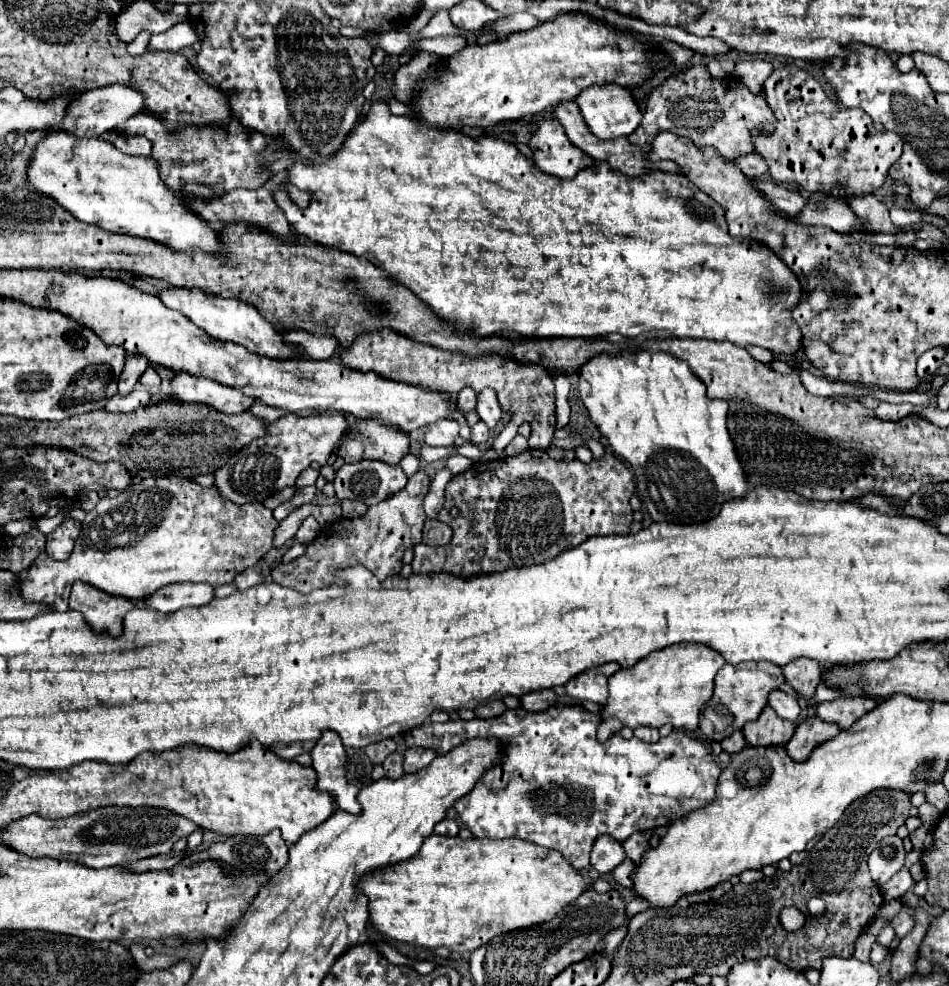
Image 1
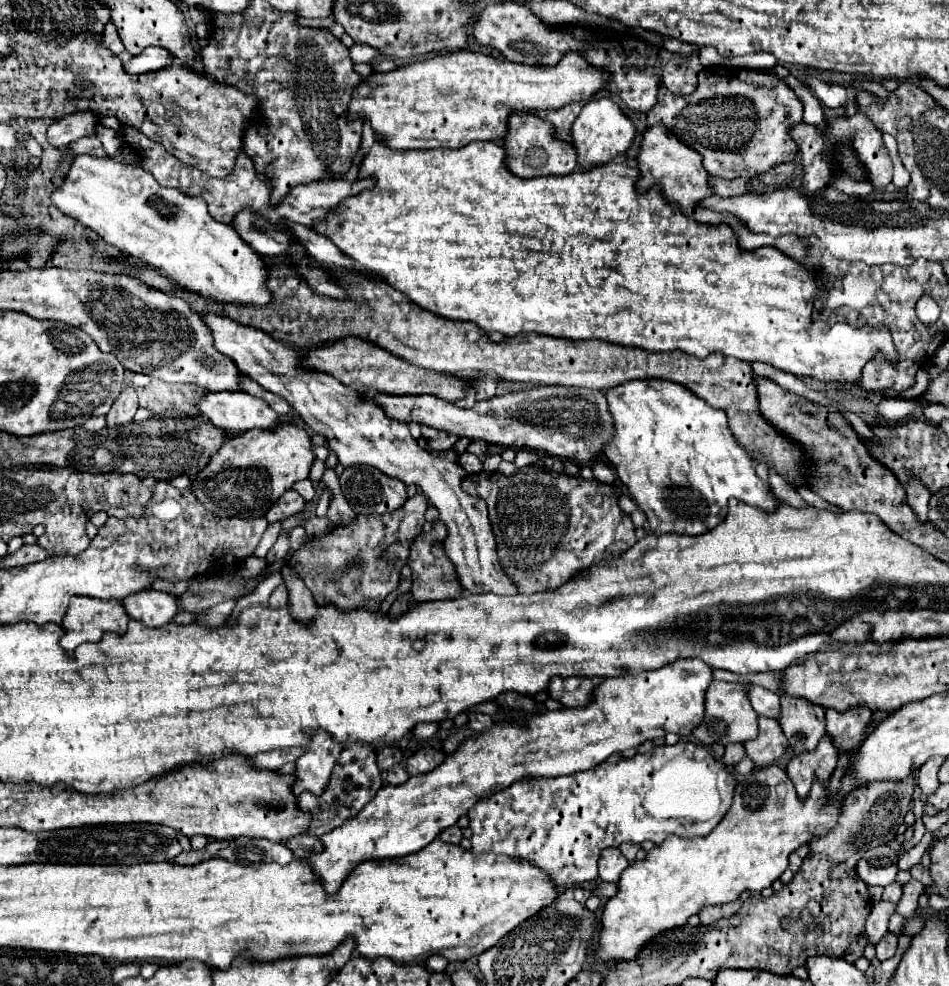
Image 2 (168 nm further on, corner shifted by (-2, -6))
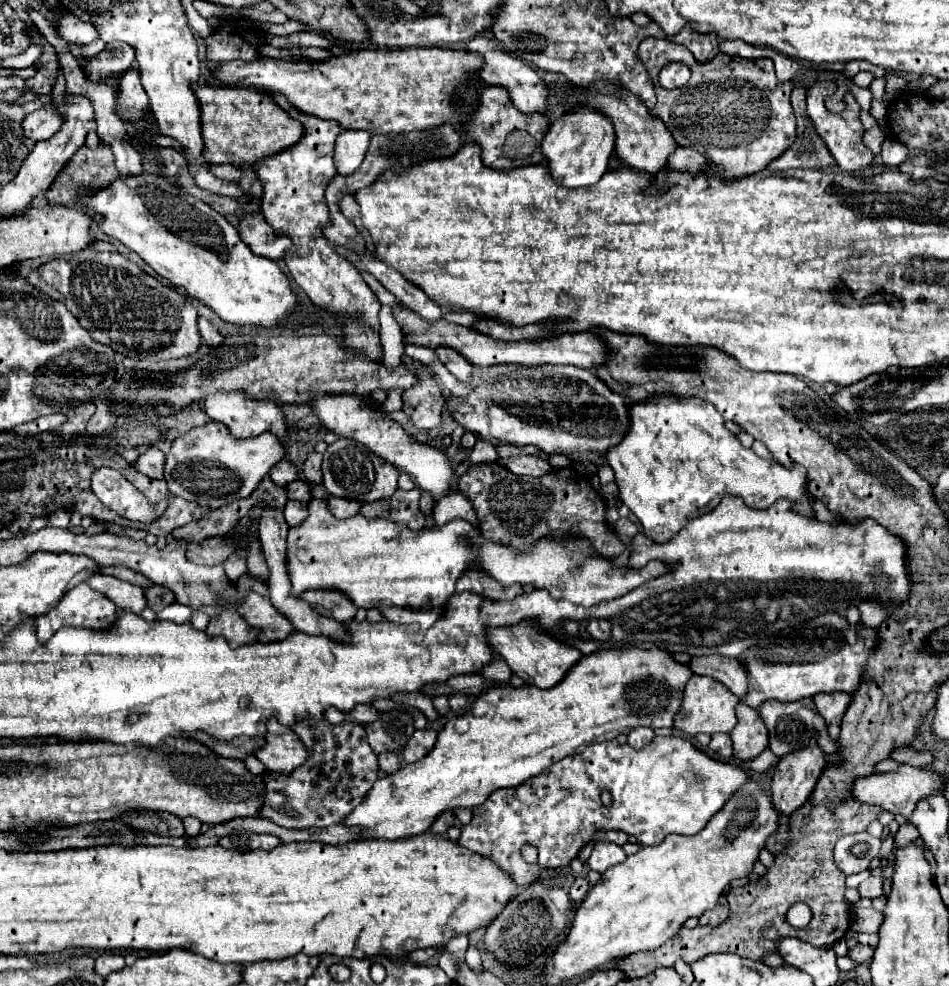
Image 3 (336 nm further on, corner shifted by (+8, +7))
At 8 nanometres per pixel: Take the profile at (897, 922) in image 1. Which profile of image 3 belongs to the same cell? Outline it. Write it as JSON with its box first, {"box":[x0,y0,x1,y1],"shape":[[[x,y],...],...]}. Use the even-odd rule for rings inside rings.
{"box":[849,944,873,962],"shape":[[[859,944],[857,948],[853,948],[851,952],[849,952],[849,958],[853,958],[853,960],[857,960],[857,962],[869,962],[871,958],[873,958],[873,946],[869,946],[869,944]]]}

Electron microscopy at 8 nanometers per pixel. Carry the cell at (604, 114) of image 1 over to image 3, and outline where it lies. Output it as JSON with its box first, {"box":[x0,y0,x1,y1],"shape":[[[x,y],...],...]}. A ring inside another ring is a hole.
{"box":[541,106,615,188],"shape":[[[575,106],[573,110],[559,116],[555,124],[549,126],[549,132],[541,142],[541,150],[549,160],[547,166],[551,170],[551,176],[557,180],[557,184],[563,184],[567,188],[583,188],[597,184],[607,170],[613,148],[615,148],[615,130],[611,118],[585,106],[579,108]]]}

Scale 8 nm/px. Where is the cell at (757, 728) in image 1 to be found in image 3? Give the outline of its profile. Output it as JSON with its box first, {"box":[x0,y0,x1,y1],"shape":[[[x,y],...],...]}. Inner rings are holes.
{"box":[731,702,769,760],"shape":[[[743,702],[737,706],[737,718],[739,722],[731,732],[731,740],[735,744],[733,756],[737,760],[751,760],[769,746],[769,732],[759,712]]]}

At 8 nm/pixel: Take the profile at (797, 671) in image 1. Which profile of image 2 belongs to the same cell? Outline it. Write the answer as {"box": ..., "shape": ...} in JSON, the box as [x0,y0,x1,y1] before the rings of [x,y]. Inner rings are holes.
{"box":[777,695,827,755],"shape":[[[781,695],[781,713],[777,723],[781,725],[793,755],[815,749],[819,739],[827,735],[825,709],[789,695]]]}

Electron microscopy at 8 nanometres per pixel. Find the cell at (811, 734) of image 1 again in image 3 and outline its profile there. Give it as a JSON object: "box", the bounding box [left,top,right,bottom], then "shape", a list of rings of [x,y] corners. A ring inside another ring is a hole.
{"box":[771,740,825,814],"shape":[[[811,740],[811,744],[801,748],[799,752],[785,754],[775,766],[771,784],[771,796],[777,810],[791,814],[801,808],[801,804],[805,804],[809,794],[813,792],[823,768],[825,752],[815,740]]]}

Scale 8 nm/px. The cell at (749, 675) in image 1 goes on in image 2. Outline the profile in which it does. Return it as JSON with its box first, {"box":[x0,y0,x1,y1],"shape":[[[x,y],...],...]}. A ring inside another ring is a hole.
{"box":[693,681,757,745],"shape":[[[713,681],[705,693],[705,717],[699,727],[693,729],[695,739],[701,745],[713,745],[713,743],[745,743],[749,739],[757,737],[757,713],[753,711],[745,683],[725,683],[725,681]]]}

